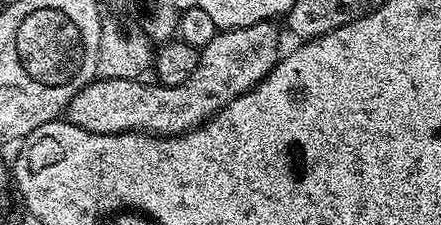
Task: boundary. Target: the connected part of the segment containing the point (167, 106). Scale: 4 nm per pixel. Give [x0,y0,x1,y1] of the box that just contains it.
[65,20,281,136]

